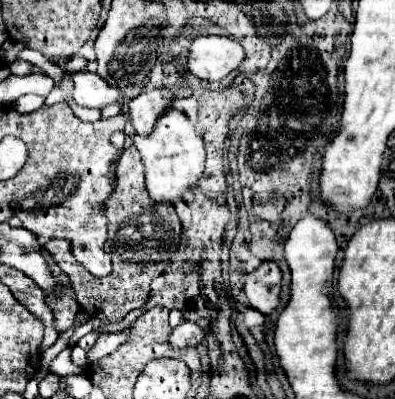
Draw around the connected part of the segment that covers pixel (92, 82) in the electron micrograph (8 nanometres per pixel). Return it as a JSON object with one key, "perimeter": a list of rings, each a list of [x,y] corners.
{"perimeter":[[[77,72],[73,74],[75,90],[73,90],[73,100],[79,106],[87,108],[103,108],[113,102],[121,102],[121,88],[115,88],[107,84],[99,74],[95,72]]]}

